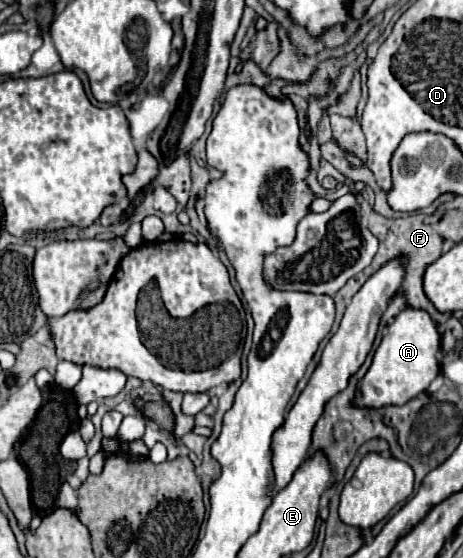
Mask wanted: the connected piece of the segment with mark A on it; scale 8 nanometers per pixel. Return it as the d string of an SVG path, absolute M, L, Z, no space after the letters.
M405 308L401 310L393 324L389 324L387 334L373 354L373 362L365 376L359 380L359 392L355 404L359 408L381 408L381 406L401 406L425 392L427 386L439 374L437 352L441 348L441 338L435 322L425 310Z

